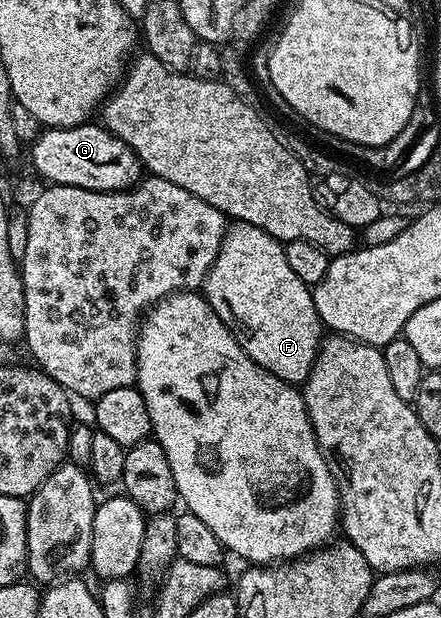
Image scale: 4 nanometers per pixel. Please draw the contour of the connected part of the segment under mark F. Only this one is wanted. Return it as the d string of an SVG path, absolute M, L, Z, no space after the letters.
M240 221L231 224L213 265L206 272L204 296L212 311L220 315L228 331L232 331L243 351L260 363L260 367L272 371L272 375L285 381L305 382L324 340L324 326L318 318L311 286L305 285L292 271L292 267L288 267L283 242L268 235L268 231L260 231L260 227L252 227L252 223Z

